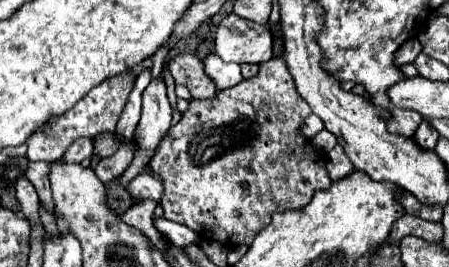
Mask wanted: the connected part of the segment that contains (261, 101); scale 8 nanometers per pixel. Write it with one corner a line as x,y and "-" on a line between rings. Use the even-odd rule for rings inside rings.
283,52
261,62
255,78
221,90
215,98
191,100
189,108
181,114
181,120
165,134
149,162
153,172
163,178
165,196
161,206
165,218
189,226
201,238
221,242
227,250
235,250
243,244
251,246
257,232
271,222
273,212
307,206
315,190
329,188
331,184
325,154
317,152
311,140
301,134
307,116
309,104
297,94

